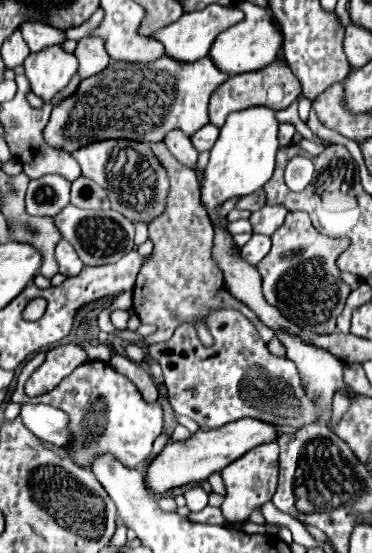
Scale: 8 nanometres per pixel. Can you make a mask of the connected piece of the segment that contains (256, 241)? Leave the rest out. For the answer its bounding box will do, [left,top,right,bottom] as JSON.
[242,234,270,266]

